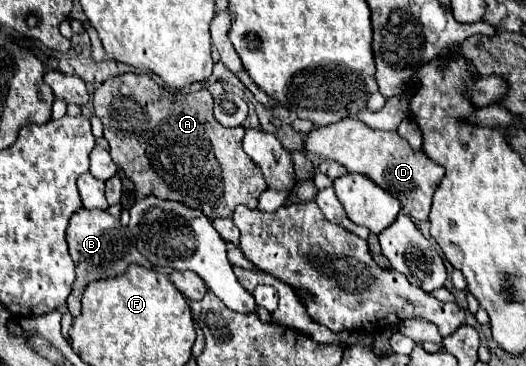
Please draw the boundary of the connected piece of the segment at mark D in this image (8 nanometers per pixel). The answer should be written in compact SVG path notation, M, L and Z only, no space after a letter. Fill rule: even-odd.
M343 119L333 125L315 127L305 141L305 149L317 157L339 161L347 171L357 171L371 177L379 187L401 201L405 213L417 221L427 221L431 199L441 183L445 169L433 163L423 151L411 149L411 145L395 131L379 131L363 125L359 119Z

